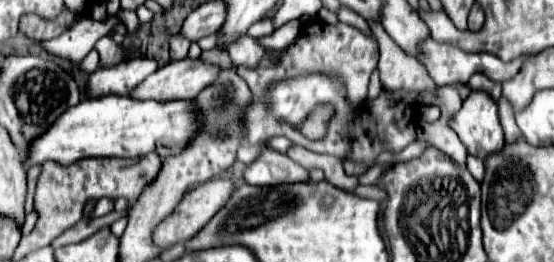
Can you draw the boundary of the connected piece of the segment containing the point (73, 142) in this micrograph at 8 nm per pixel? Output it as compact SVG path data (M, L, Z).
M103 95L95 99L81 99L79 105L69 107L65 113L53 121L53 125L35 137L29 143L29 155L25 157L25 165L43 165L45 161L55 161L61 165L71 165L85 157L143 157L147 153L157 153L161 159L167 155L173 155L185 147L185 143L191 139L193 131L197 131L197 119L193 117L193 103L189 101L169 101L169 103L157 103L157 101L137 101L131 97L121 95Z

